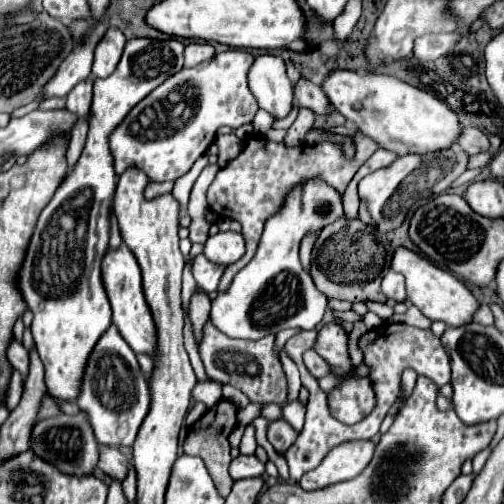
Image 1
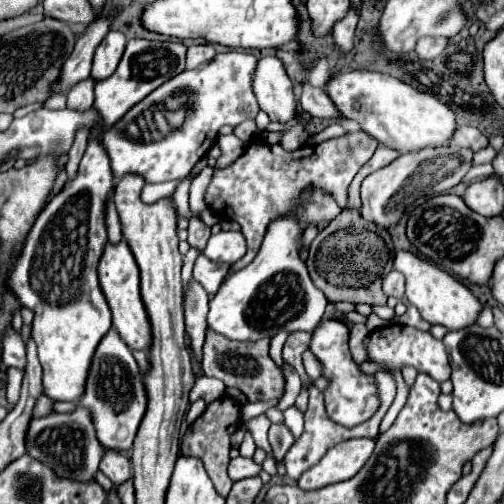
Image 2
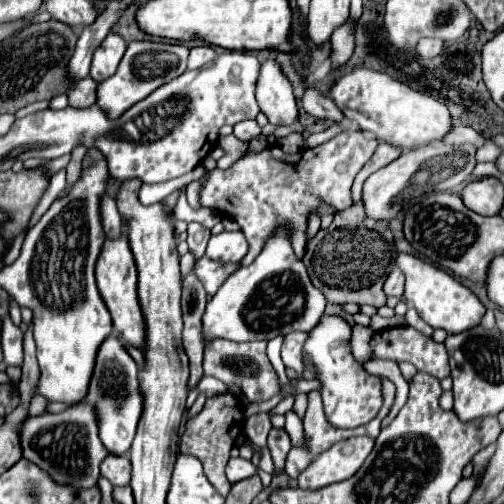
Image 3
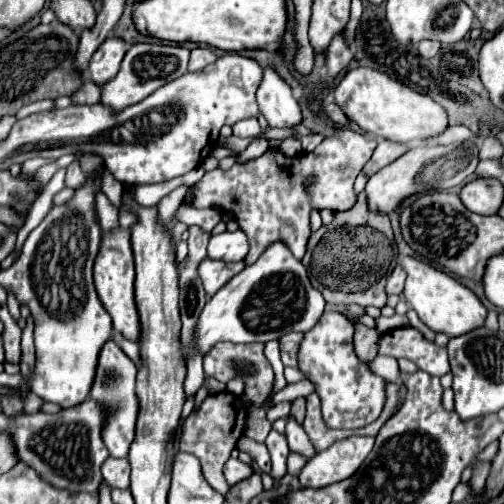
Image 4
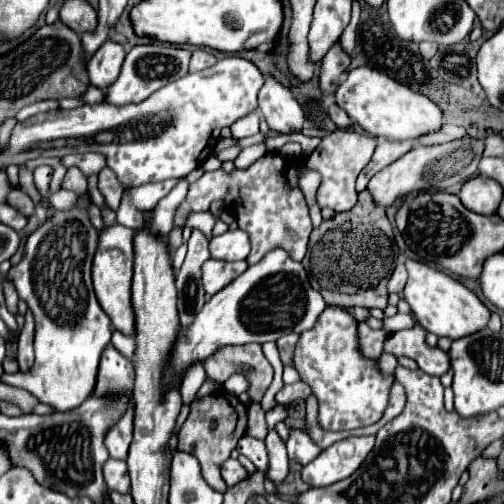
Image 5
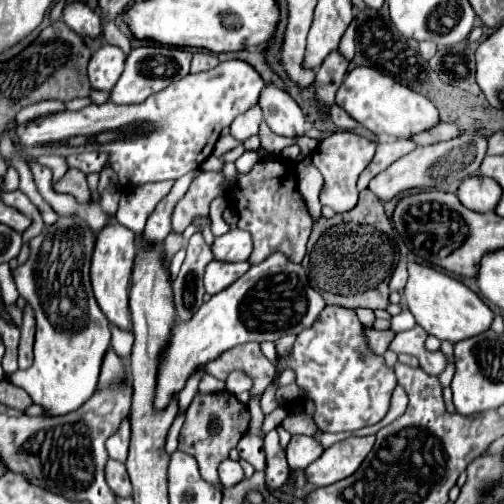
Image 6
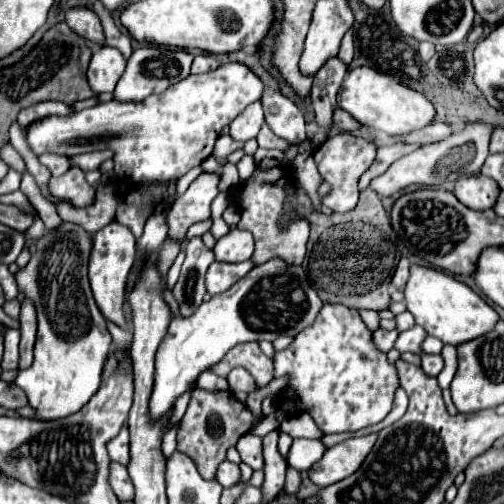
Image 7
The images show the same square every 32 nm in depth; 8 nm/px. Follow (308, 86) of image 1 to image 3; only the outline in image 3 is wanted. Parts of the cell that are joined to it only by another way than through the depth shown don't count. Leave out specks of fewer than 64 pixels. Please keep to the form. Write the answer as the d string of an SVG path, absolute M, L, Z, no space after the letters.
M306 88L304 96L302 96L302 108L314 118L326 118L326 120L334 120L334 122L340 122L344 118L344 114L338 110L338 106L326 94L322 94L318 88Z

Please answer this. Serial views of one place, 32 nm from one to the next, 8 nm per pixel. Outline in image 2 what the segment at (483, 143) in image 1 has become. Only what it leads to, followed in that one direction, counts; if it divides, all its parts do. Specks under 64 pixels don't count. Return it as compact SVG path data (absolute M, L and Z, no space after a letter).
M460 126L452 142L460 148L470 148L472 152L478 152L488 146L488 138L478 128L468 128L468 126Z

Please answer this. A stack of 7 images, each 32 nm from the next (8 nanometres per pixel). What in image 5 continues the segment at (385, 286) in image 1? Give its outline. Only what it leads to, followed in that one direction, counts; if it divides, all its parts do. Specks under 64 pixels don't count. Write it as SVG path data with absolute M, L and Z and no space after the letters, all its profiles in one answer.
M398 262L398 266L394 268L394 272L392 272L390 280L388 280L388 292L402 294L402 290L404 290L404 284L406 284L406 278L408 278L408 274L406 274L406 268L404 268L404 264L402 264L402 262Z

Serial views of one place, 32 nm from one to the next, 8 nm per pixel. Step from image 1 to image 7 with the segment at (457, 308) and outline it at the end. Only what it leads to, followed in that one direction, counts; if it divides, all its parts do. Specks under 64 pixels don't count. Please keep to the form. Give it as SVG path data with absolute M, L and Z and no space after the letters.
M416 264L410 266L410 280L404 288L404 302L418 326L422 326L430 336L436 336L452 346L490 332L498 320L498 314L466 284L446 272Z

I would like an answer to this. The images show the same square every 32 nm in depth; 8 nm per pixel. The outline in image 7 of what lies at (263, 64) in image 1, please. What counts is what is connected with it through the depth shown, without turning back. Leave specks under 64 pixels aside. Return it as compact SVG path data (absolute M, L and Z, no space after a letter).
M280 90L262 94L264 118L270 130L288 140L290 144L300 144L306 138L306 120L302 110Z

